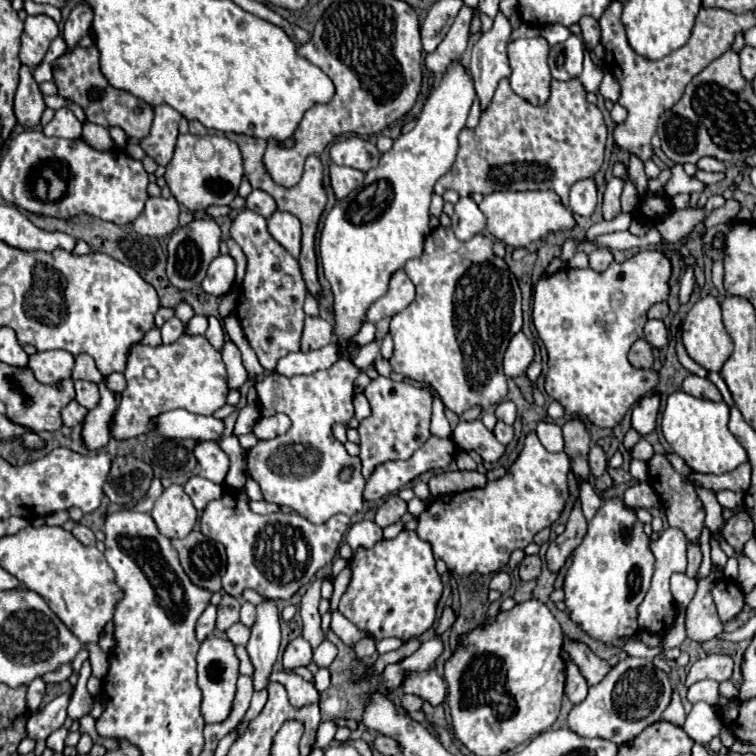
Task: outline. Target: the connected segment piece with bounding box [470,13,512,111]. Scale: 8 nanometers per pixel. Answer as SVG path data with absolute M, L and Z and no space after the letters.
M498 13L494 19L494 27L488 33L482 33L478 43L472 47L470 73L476 85L476 97L480 101L480 109L488 109L496 85L502 77L510 77L510 65L507 54L508 37L512 27L508 19Z

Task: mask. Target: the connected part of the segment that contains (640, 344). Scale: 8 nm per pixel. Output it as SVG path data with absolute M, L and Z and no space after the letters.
M638 339L628 353L628 361L632 363L632 367L636 369L650 369L652 367L652 347L644 341Z

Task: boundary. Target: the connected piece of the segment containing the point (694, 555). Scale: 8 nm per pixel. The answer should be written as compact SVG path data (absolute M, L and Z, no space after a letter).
M688 543L688 569L686 569L688 577L696 575L696 569L700 567L700 561L702 561L700 547L696 543Z

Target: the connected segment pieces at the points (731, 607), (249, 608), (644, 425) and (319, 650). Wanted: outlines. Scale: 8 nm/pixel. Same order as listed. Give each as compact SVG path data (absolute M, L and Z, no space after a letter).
M726 577L716 581L712 589L712 597L714 597L714 605L718 609L718 617L722 623L734 619L744 607L744 593L740 591L738 583Z
M246 601L246 603L242 605L242 609L240 609L240 621L242 621L244 625L252 627L254 617L256 617L256 607L254 607L252 603L248 603L248 601Z
M652 393L650 397L642 397L632 409L632 427L640 435L654 431L658 409L660 409L660 393Z
M324 640L313 650L313 661L318 667L328 668L338 654L337 647L328 640Z

